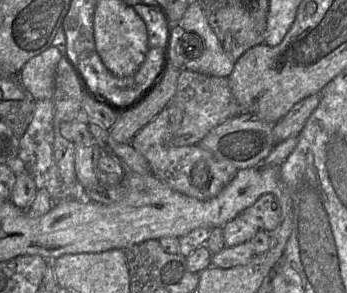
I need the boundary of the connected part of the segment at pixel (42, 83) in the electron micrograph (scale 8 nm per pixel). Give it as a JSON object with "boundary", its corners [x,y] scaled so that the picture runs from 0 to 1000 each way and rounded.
{"boundary":[[[156,157],[84,201],[55,246],[55,283],[107,341],[150,338],[161,232],[182,195]]]}

